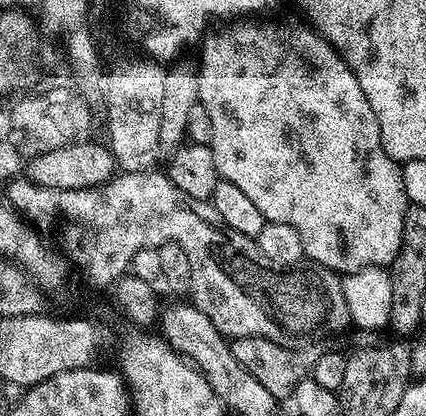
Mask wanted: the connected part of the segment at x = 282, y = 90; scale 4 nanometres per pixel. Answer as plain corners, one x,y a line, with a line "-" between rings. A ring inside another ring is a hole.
254,19
249,23
234,23
223,33
214,38
207,38
202,44
202,66
196,69
198,75
198,104
208,111
208,119
212,123
212,139
210,150
212,159
216,159
216,167
221,180
232,183
232,187
240,187
252,203
264,215
267,221
288,223
288,227
296,227
300,235
300,243
304,243
304,254
313,264
332,269
339,275
356,273
361,269
377,269
390,267
398,252
402,250
402,232
404,217
408,208
402,165
394,161
384,151
384,143
378,139
378,126
372,116
372,103
364,101
364,91
360,91
360,83
356,83
356,75
344,63
344,59
326,42
326,38
313,28
305,29
302,25
273,25
270,21

